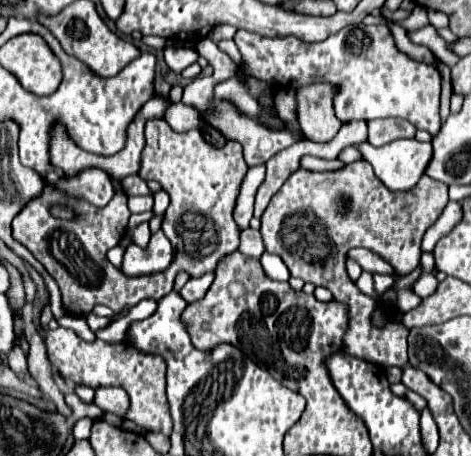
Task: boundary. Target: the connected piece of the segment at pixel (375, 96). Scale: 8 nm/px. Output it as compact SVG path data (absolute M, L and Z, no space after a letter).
M385 24L379 26L347 26L339 30L335 36L323 40L323 42L303 42L295 36L285 36L285 38L265 38L247 30L237 30L235 34L235 44L243 56L243 72L249 76L255 76L259 80L275 80L277 86L285 88L301 88L313 82L331 82L335 84L337 96L335 96L335 112L337 118L343 122L349 120L373 120L373 118L405 118L409 120L415 128L427 130L431 136L435 136L441 128L439 124L439 98L441 98L441 74L433 64L417 62L409 58L405 52L401 52L389 28Z

